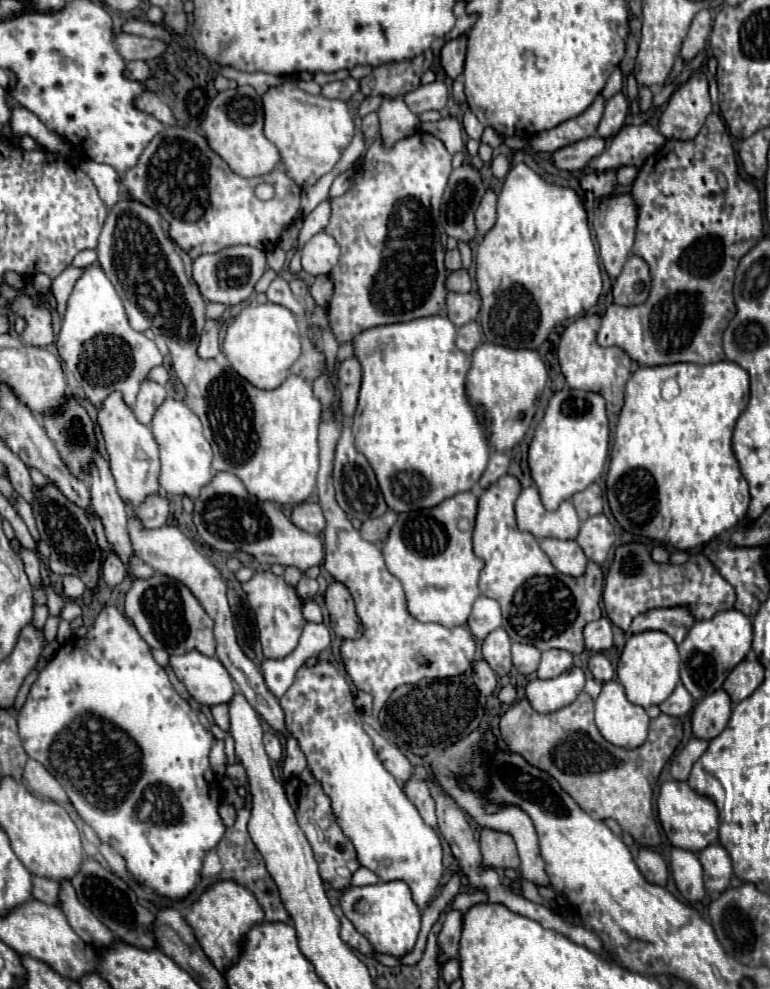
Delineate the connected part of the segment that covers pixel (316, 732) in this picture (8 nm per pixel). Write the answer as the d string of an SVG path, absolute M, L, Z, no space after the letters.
M319 659L317 665L301 667L297 671L293 685L285 691L285 695L279 701L285 711L287 729L299 741L315 779L321 781L323 791L331 797L337 821L345 831L345 835L353 841L359 863L371 869L383 881L395 881L395 879L405 881L413 891L413 901L419 905L419 909L425 909L435 897L439 881L443 877L441 839L433 827L425 825L419 811L403 793L403 787L379 761L371 737L365 733L361 725L361 715L355 707L355 699L347 679L329 661Z

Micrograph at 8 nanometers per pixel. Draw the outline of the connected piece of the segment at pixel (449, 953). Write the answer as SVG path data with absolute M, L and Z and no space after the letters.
M449 911L445 925L439 935L439 949L441 957L439 963L445 963L451 957L457 957L459 953L459 939L461 939L461 927L463 927L463 913L461 911Z

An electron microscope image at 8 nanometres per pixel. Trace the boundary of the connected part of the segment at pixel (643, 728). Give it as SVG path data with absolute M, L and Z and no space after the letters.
M619 681L603 683L595 701L595 723L601 735L619 747L635 749L645 743L649 717L643 707L629 703Z

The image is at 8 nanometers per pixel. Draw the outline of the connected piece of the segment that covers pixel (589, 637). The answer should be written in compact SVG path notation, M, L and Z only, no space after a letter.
M601 617L593 623L585 625L585 647L593 653L605 651L613 645L613 631L611 631L611 621L607 617Z

